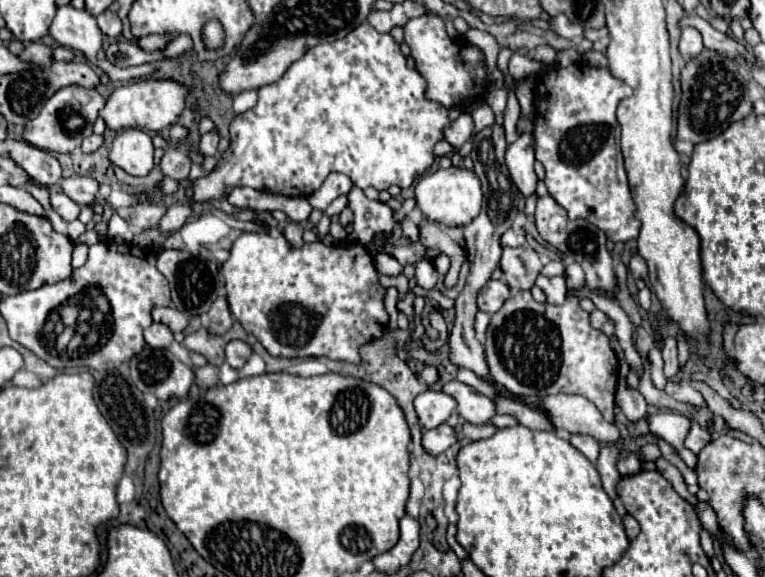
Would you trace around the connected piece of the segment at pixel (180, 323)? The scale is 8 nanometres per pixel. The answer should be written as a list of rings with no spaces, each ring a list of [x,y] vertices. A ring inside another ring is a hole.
[[[153,308],[153,320],[169,326],[171,332],[183,332],[187,328],[187,314],[175,308]]]

